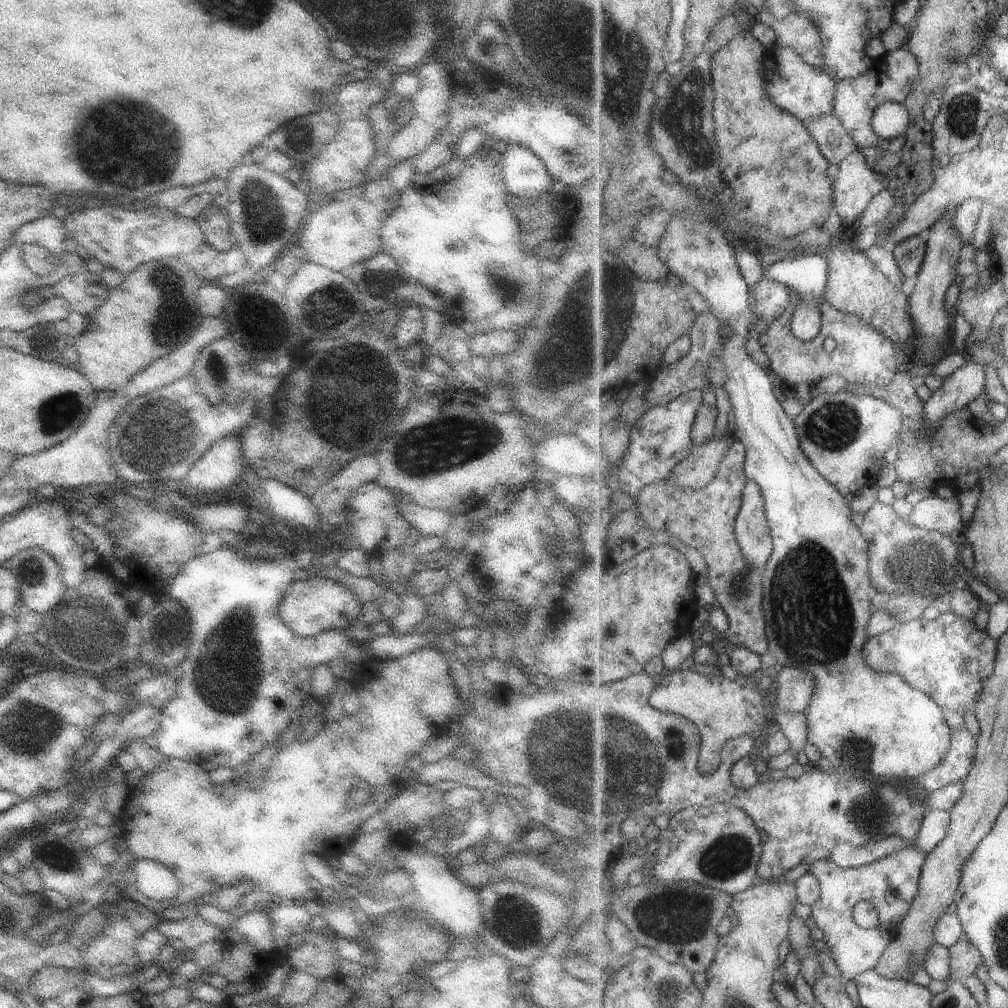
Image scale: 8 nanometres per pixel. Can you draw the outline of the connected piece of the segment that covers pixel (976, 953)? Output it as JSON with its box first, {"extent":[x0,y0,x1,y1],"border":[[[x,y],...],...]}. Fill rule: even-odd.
{"extent":[951,935,984,980],"border":[[[966,935],[951,948],[951,955],[951,977],[956,980],[974,976],[976,970],[984,964],[980,948]]]}

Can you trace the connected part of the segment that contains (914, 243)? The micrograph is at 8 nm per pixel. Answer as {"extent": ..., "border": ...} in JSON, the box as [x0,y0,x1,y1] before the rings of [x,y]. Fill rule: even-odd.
{"extent":[894,233,928,278],"border":[[[921,233],[902,241],[894,249],[894,255],[902,275],[908,278],[919,276],[927,258],[928,241],[927,235]]]}

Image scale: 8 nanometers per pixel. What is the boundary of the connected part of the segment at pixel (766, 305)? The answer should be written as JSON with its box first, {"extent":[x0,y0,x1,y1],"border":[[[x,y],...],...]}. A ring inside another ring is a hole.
{"extent":[756,279,792,325],"border":[[[764,279],[756,286],[756,310],[758,317],[769,325],[780,320],[790,308],[792,302],[792,289],[784,282],[778,280]]]}

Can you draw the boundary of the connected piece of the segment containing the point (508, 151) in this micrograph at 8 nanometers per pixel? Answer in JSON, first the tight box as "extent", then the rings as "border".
{"extent":[503,144,555,200],"border":[[[510,144],[504,147],[503,172],[509,194],[536,200],[550,193],[555,183],[548,174],[545,162],[526,144]]]}

